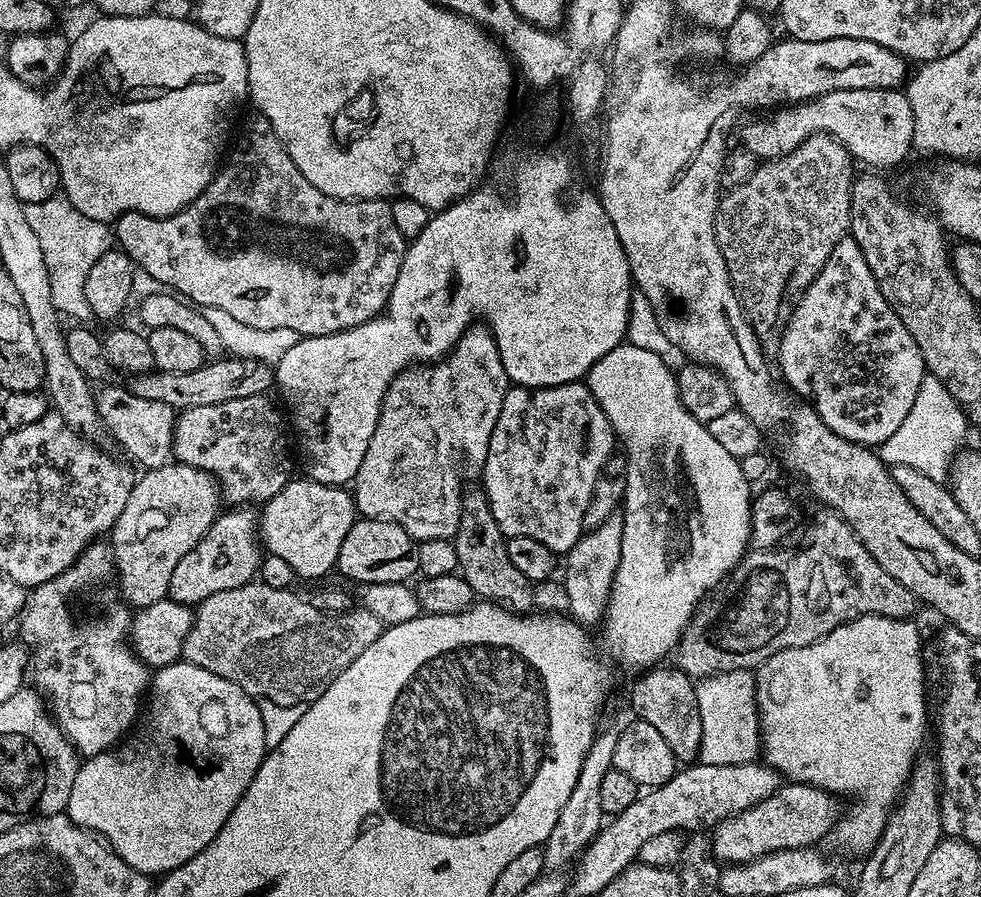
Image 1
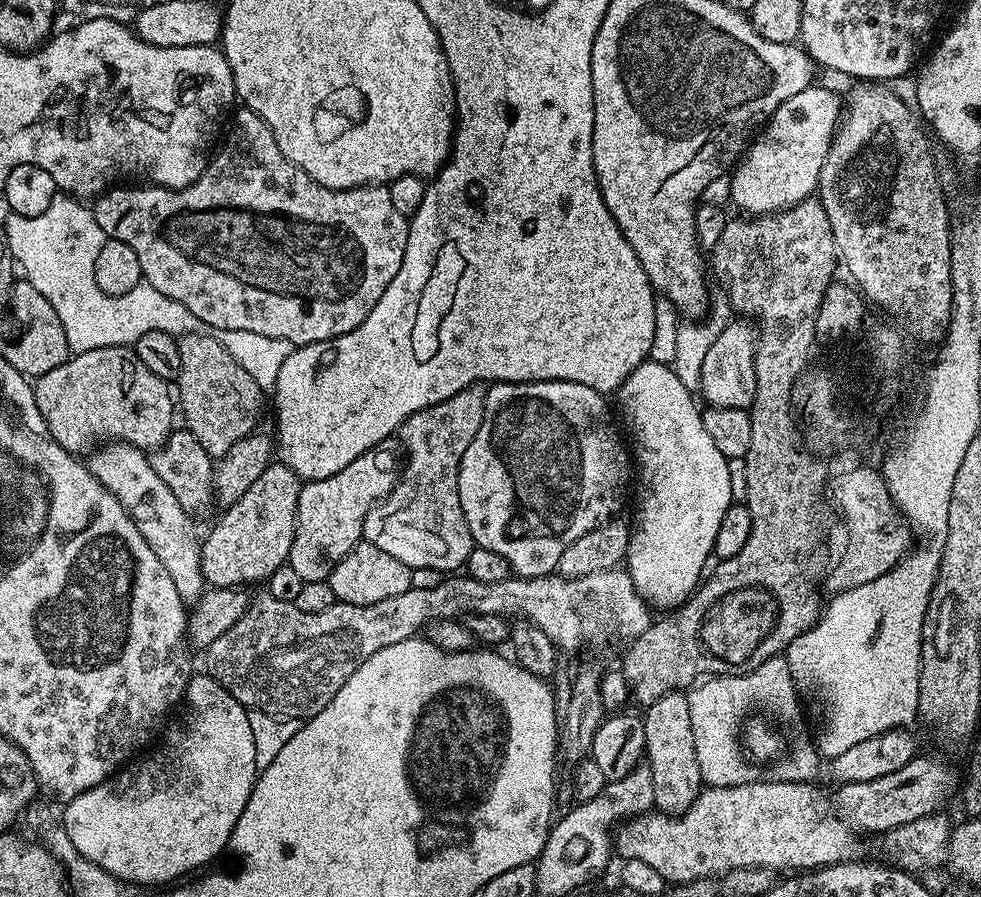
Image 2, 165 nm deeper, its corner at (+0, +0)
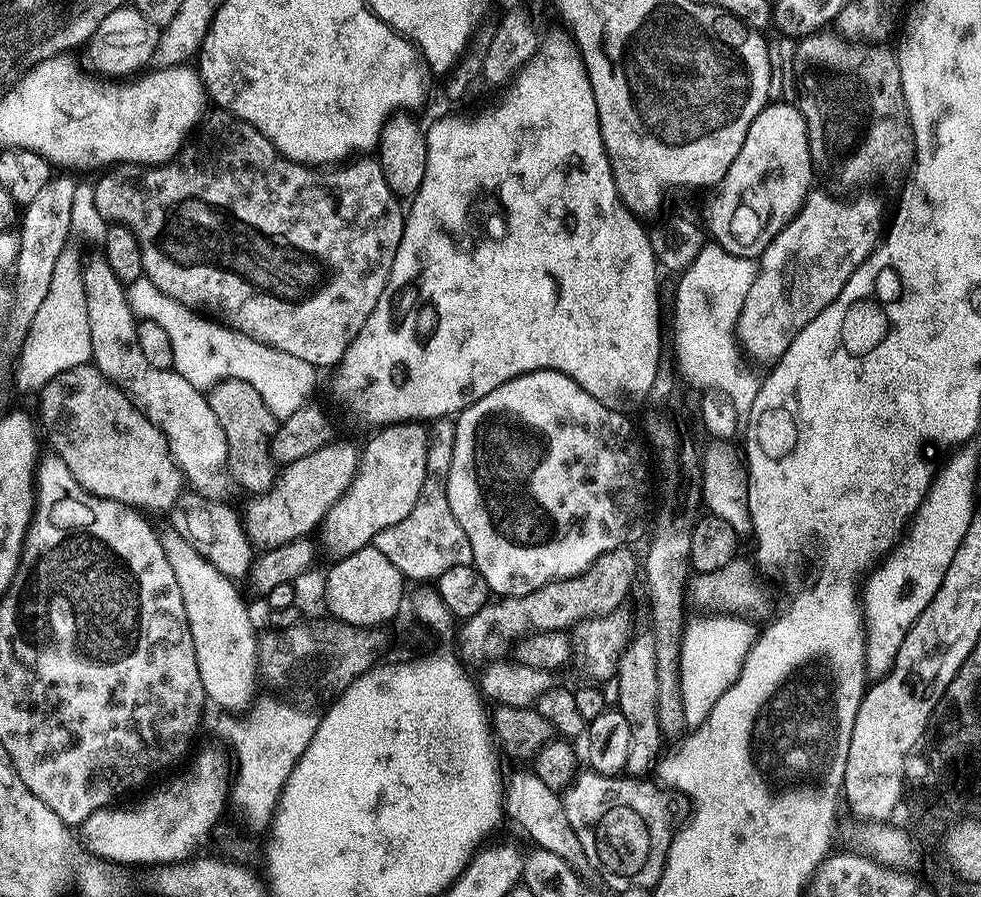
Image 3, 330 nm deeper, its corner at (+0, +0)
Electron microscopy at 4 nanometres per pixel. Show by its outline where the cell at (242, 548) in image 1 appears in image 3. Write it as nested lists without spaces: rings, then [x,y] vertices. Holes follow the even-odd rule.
[[[330,442],[291,464],[283,465],[270,487],[255,493],[242,510],[242,523],[249,542],[261,552],[311,535],[323,523],[330,506],[348,489],[358,464],[357,448]]]

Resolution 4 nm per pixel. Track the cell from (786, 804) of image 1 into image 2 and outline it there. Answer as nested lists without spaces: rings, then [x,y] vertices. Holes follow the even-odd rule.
[[[917,754],[913,760],[906,762],[902,770],[894,774],[886,774],[882,778],[873,778],[870,782],[850,782],[841,784],[835,789],[834,812],[849,828],[859,830],[865,828],[868,832],[883,834],[892,828],[906,826],[906,822],[914,822],[914,818],[930,816],[941,811],[940,808],[948,800],[948,795],[955,793],[958,788],[958,776],[956,772],[940,756],[924,756]]]

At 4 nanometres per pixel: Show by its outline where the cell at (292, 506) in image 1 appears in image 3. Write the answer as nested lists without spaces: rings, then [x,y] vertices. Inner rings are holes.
[[[423,423],[389,424],[379,429],[368,440],[368,445],[359,453],[359,464],[348,489],[330,506],[318,528],[320,540],[332,558],[349,556],[354,550],[369,547],[376,535],[386,526],[394,526],[394,522],[402,522],[410,510],[414,510],[414,502],[418,502],[418,494],[422,494],[422,486],[426,478],[426,450],[428,449],[428,428]]]

